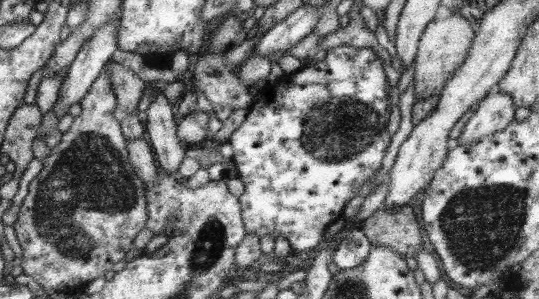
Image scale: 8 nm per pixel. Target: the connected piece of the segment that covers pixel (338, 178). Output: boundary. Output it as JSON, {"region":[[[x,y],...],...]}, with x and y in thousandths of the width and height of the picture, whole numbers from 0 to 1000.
{"region":[[[633,151],[610,164],[607,187],[597,204],[581,204],[547,244],[527,247],[516,271],[495,271],[482,298],[482,311],[479,311],[482,321],[466,344],[455,405],[421,468],[430,498],[427,528],[436,548],[442,595],[455,612],[455,645],[447,652],[447,679],[451,689],[449,732],[456,746],[458,783],[473,783],[482,796],[494,786],[508,796],[525,789],[540,823],[540,849],[568,836],[581,843],[581,826],[588,826],[596,813],[599,766],[633,726],[647,666],[666,652],[670,622],[677,619],[698,582],[698,572],[707,559],[711,525],[716,525],[714,498],[724,492],[725,472],[722,441],[714,431],[718,398],[722,398],[722,278],[718,278],[718,258],[711,244],[711,217],[707,217],[701,191],[685,157]]]}

